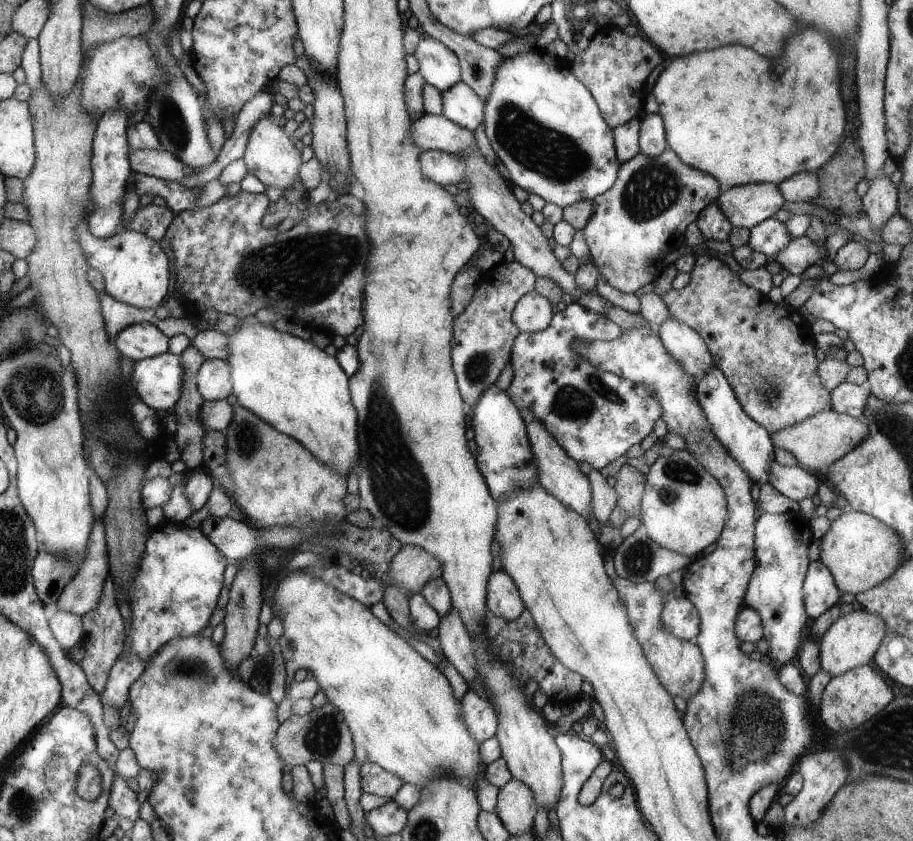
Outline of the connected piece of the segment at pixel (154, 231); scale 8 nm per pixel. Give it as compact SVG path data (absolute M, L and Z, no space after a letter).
M152 202L145 206L139 204L134 217L125 227L126 230L133 230L160 241L174 218L175 212L168 206L160 207Z

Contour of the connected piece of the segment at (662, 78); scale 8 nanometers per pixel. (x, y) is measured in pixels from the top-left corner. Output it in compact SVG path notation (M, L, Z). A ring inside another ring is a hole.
M806 24L802 32L792 34L788 50L774 60L744 46L724 46L676 58L658 76L651 92L664 121L667 147L688 166L713 175L725 191L752 183L779 185L796 174L818 172L836 154L846 130L840 82L838 52L830 36Z

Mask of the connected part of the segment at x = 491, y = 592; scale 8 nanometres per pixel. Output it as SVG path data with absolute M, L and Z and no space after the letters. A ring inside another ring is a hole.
M496 570L488 578L488 610L500 618L516 620L526 608L518 584L506 570Z

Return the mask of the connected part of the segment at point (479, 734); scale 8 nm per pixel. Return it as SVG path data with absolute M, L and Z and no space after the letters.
M468 689L461 703L468 730L471 730L471 734L481 743L499 732L498 712L488 699Z

